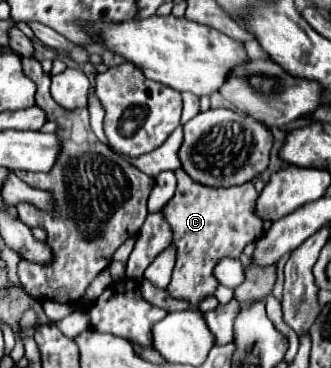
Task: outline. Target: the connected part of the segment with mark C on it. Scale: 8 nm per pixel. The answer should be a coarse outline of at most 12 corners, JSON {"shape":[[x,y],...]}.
{"shape":[[176,169],[162,207],[176,265],[168,291],[198,305],[222,257],[264,235],[258,191],[204,187]]}

